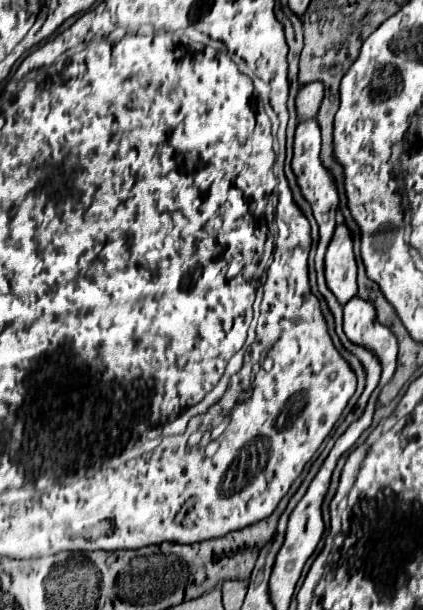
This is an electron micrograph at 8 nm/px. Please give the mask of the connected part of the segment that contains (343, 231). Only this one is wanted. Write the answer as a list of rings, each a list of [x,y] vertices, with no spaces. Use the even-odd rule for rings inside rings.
[[[337,226],[325,254],[325,278],[339,304],[347,304],[357,294],[357,264],[353,238],[347,226]]]

